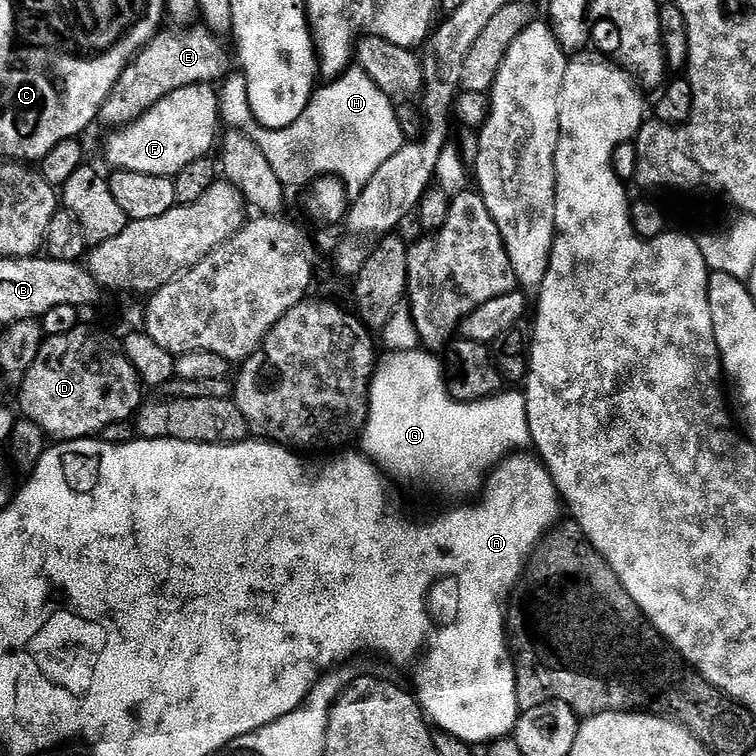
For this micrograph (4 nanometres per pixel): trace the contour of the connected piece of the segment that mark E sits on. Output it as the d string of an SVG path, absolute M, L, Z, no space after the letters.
M204 26L171 31L157 32L156 37L131 61L132 64L125 67L120 81L112 88L98 117L99 123L105 124L105 129L115 130L134 123L174 90L225 79L224 48L220 45L222 40L219 35Z

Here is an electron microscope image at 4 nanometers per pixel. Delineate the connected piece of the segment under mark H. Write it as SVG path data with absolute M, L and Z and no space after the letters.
M359 66L349 67L348 71L333 79L329 84L331 84L329 87L323 85L313 93L302 117L298 118L298 122L292 123L282 131L271 131L262 127L254 118L253 111L250 110L248 80L245 79L243 73L236 72L234 75L231 73L223 83L222 87L224 88L221 87L220 90L221 119L226 124L229 123L228 126L231 129L236 129L249 137L266 154L279 180L289 187L304 183L310 174L308 169L302 168L302 154L314 151L328 153L329 158L332 159L330 162L331 173L344 184L347 199L353 200L361 196L364 187L378 172L378 168L398 153L406 141L397 120L397 107L392 98L386 95Z

